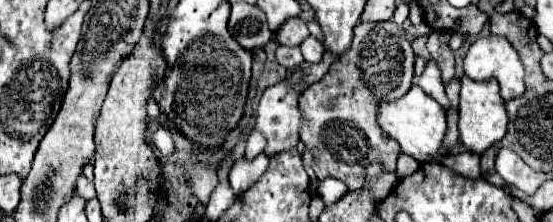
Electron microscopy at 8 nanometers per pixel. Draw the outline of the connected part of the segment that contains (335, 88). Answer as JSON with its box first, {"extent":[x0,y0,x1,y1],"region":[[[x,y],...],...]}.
{"extent":[298,20,416,190],"region":[[[394,20],[360,22],[354,28],[352,48],[330,66],[322,80],[300,94],[298,104],[306,118],[300,140],[314,154],[314,172],[320,180],[338,178],[356,190],[364,184],[364,170],[370,162],[382,160],[390,170],[396,168],[400,146],[378,126],[378,106],[402,98],[412,86],[416,56],[408,28],[408,20],[402,26]]]}

